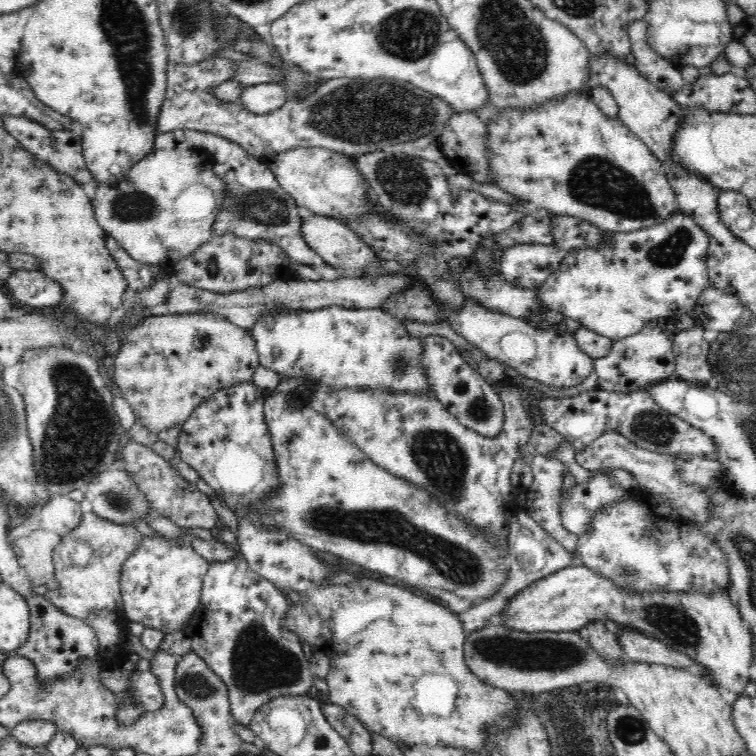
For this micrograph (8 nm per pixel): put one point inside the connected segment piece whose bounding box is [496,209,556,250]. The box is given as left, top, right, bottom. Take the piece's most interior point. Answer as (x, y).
(535, 228)

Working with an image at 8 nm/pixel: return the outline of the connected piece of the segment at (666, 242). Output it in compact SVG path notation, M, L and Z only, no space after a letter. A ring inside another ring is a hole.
M678 209L660 224L633 232L605 234L611 240L605 241L604 246L584 246L576 249L575 253L569 253L559 268L548 274L546 282L539 285L537 300L544 303L548 310L577 320L587 330L620 340L638 334L651 320L687 314L697 306L700 294L709 286L707 256L710 238L690 215Z

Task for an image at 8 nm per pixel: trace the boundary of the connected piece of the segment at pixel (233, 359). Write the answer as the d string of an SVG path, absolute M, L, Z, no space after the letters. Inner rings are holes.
M164 314L146 317L126 334L114 360L114 384L146 430L158 434L186 422L205 398L227 386L252 381L259 354L249 329L243 329L218 314Z

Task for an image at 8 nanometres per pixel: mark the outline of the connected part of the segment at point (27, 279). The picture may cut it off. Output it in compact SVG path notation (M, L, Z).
M24 268L12 271L8 277L5 278L6 292L9 298L14 300L17 305L30 306L34 310L57 306L63 301L63 288L54 282L47 274L39 270L26 270Z

